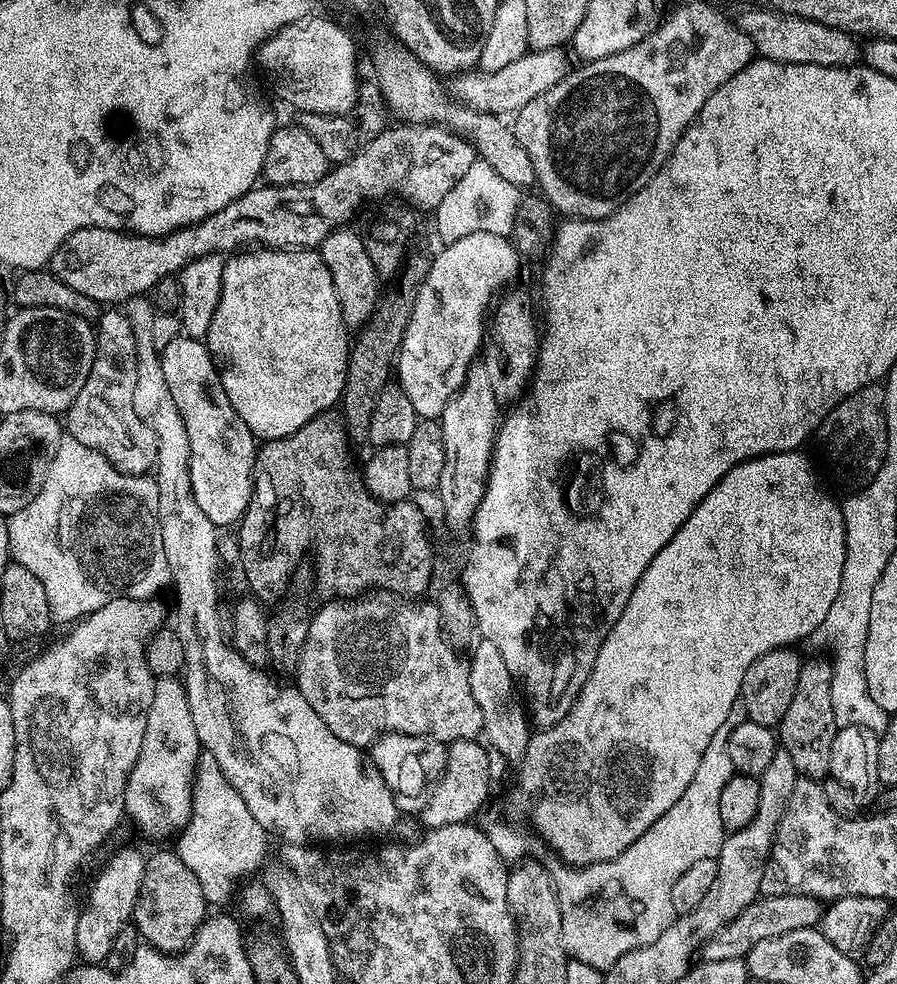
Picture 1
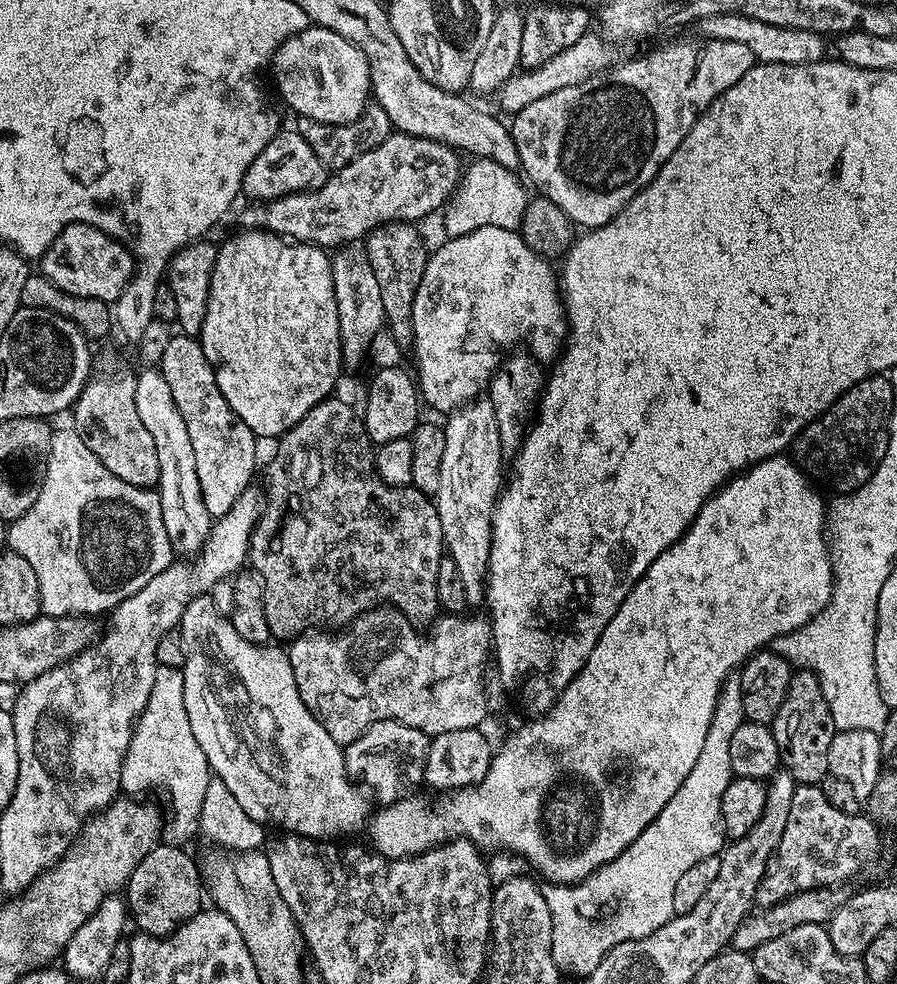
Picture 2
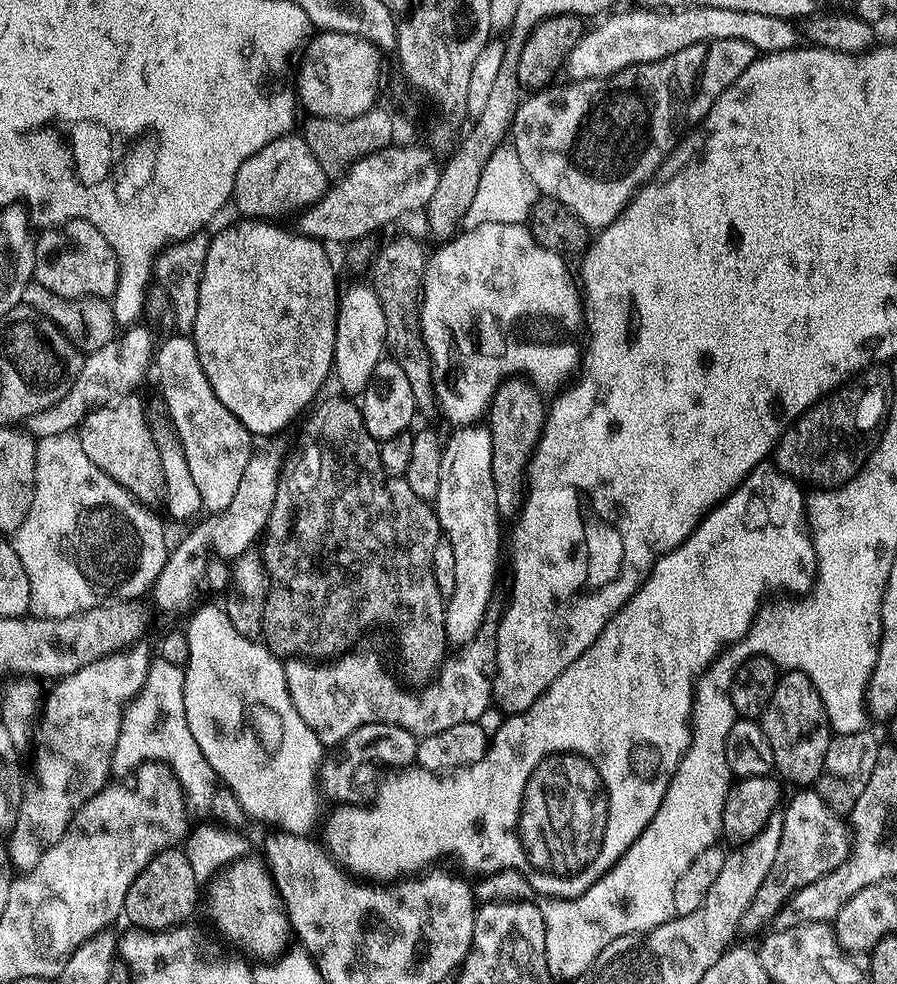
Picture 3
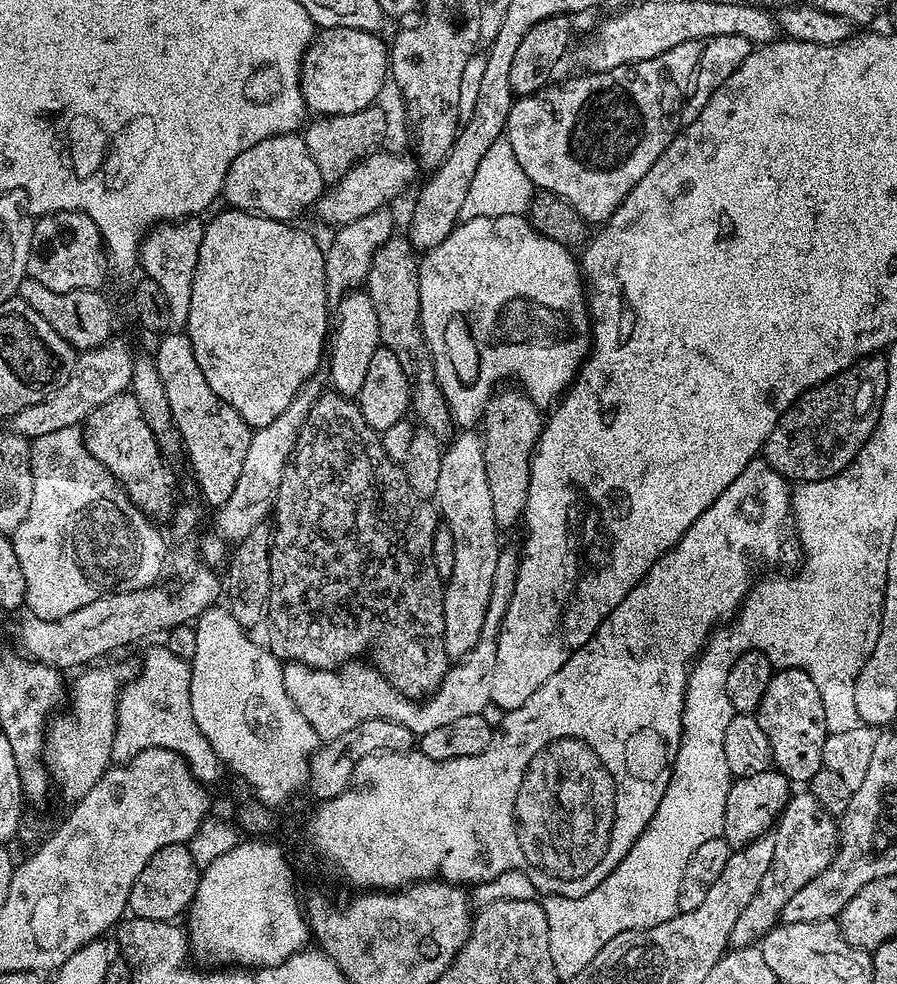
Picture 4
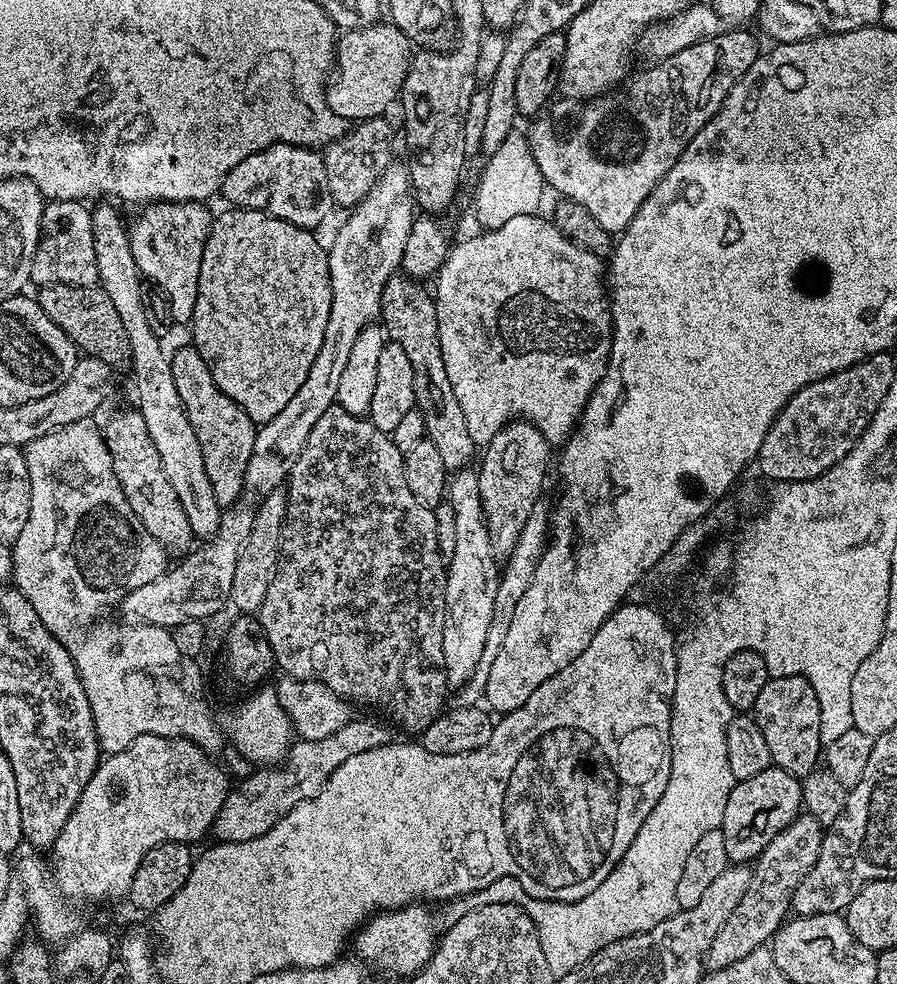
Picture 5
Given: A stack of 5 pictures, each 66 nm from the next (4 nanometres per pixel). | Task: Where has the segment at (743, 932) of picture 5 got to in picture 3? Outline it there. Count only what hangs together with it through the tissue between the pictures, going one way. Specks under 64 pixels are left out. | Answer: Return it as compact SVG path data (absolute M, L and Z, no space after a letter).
M796 790L792 801L782 808L782 842L778 842L778 855L774 857L774 866L770 866L770 874L762 878L762 886L758 886L758 894L750 902L742 921L746 933L771 923L773 917L782 910L786 901L802 886L810 886L810 882L818 882L826 874L830 874L838 866L842 866L850 851L850 828L845 817L839 816L822 798L818 798L815 790Z

